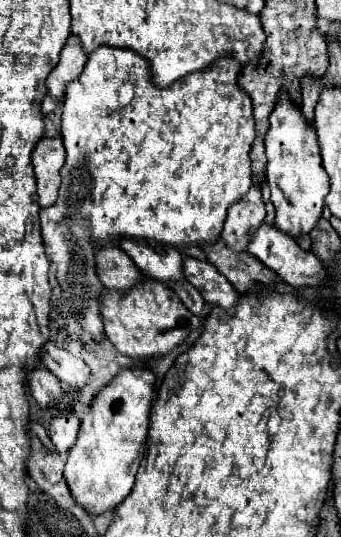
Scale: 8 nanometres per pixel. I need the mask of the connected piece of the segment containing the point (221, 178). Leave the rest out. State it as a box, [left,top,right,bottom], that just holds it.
[39,48,255,342]

